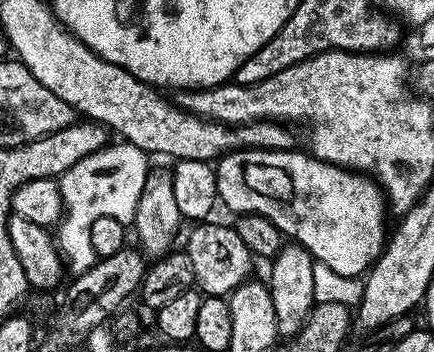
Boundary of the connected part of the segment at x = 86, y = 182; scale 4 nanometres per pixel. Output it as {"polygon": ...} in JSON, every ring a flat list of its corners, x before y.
{"polygon":[[110,143,94,154,80,159,58,181,58,190,62,192,64,206,64,216,60,221,60,226,62,225,60,249,69,268,71,265,74,271,89,269,96,261,90,238,92,222,104,215,118,217,124,223,133,222,138,200,142,198,144,187,148,184,146,177,148,155,145,151,129,143,118,144,122,145]]}

